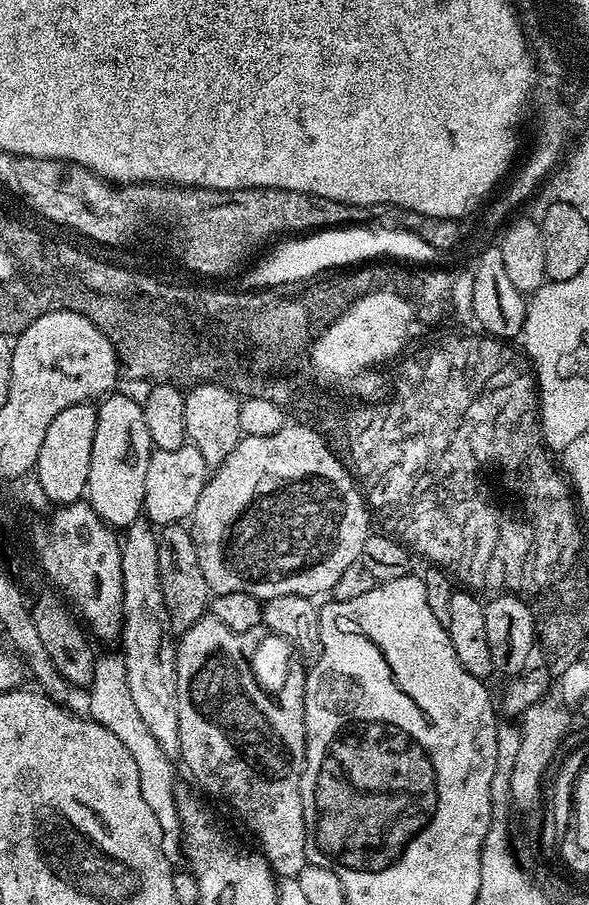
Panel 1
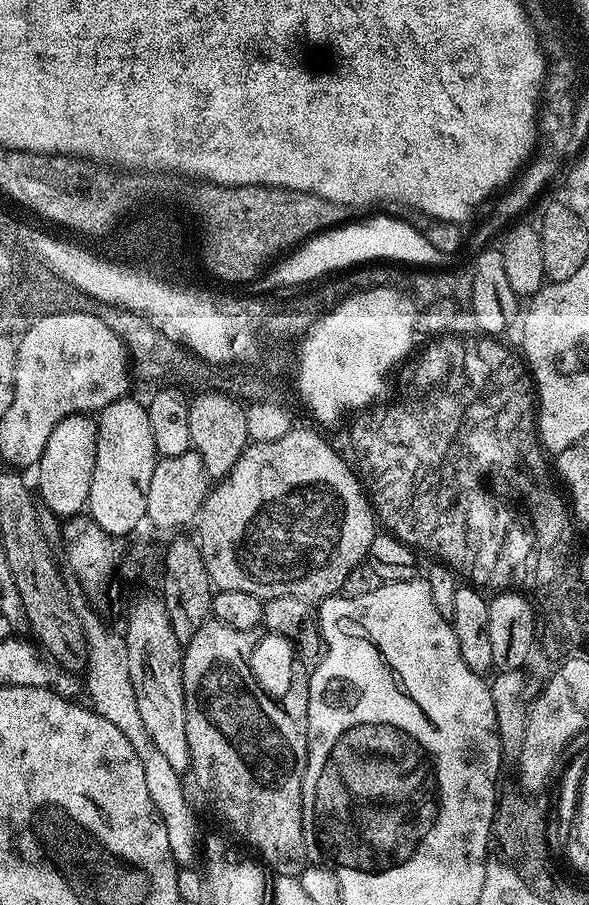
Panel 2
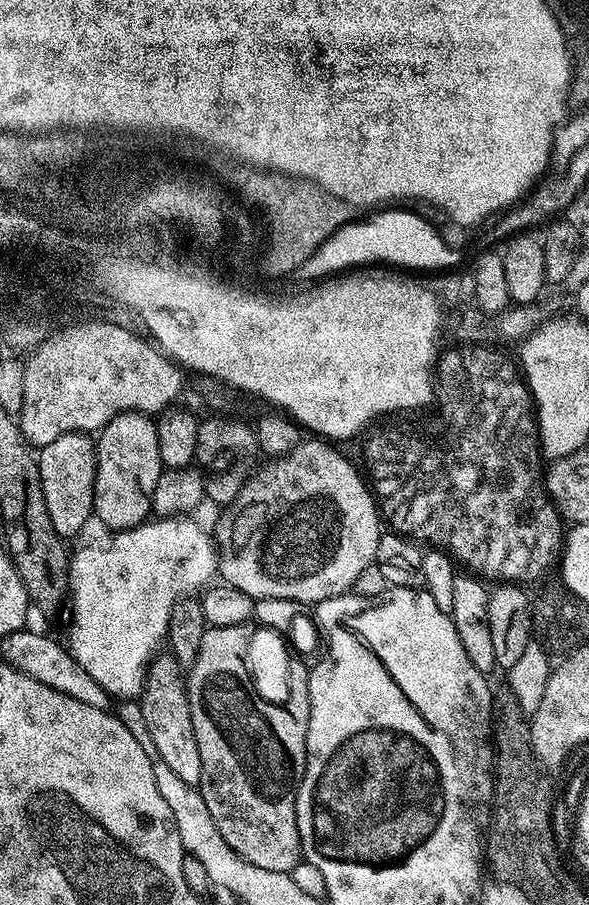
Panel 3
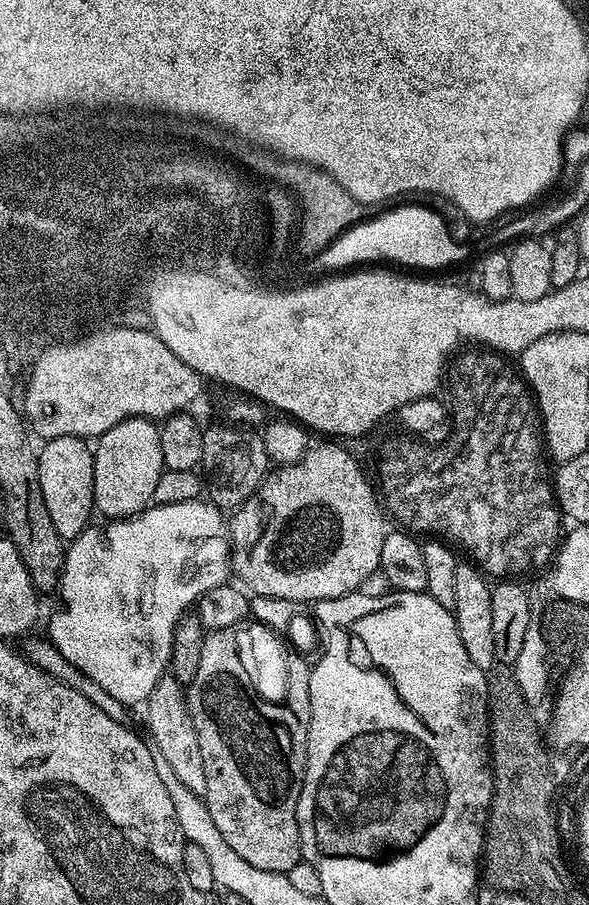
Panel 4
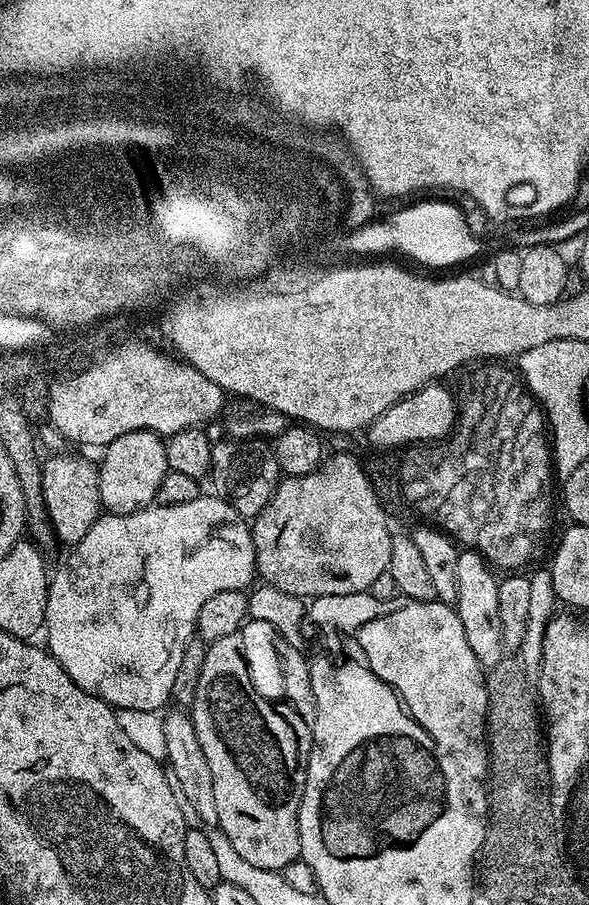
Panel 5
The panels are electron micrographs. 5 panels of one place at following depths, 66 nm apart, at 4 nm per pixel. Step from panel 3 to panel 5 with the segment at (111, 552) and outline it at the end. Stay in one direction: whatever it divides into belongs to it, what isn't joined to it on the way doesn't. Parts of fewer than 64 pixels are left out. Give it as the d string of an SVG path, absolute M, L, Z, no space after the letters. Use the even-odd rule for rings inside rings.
M202 494L194 498L194 502L181 502L179 506L153 503L134 514L122 514L121 516L101 514L90 526L86 538L82 538L82 542L75 544L69 552L72 553L65 558L64 565L57 572L55 569L51 573L48 582L46 614L44 615L44 628L46 633L48 632L46 647L62 666L62 670L70 674L70 678L79 688L94 694L99 700L105 700L115 709L160 712L163 704L172 700L172 687L174 678L178 678L178 666L182 666L182 654L186 654L188 641L197 635L198 610L202 610L205 602L213 594L218 594L218 590L247 589L253 583L251 582L252 576L254 580L257 575L256 551L249 521L215 494Z

